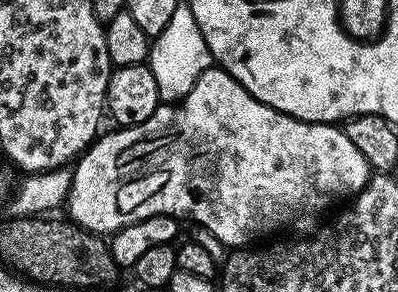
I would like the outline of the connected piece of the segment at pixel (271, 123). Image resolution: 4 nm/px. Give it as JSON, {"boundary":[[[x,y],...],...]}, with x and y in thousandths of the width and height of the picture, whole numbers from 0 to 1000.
{"boundary":[[[553,229],[525,233],[490,284],[490,298],[480,298],[480,312],[457,346],[407,353],[394,363],[379,408],[347,428],[294,435],[286,445],[286,455],[256,452],[234,493],[201,538],[191,541],[178,579],[183,610],[168,678],[171,753],[204,784],[246,805],[296,798],[309,777],[319,777],[329,764],[349,764],[372,743],[440,743],[447,750],[477,743],[477,760],[485,771],[520,777],[520,791],[530,791],[530,805],[540,805],[540,818],[550,818],[570,846],[626,846],[653,829],[646,822],[671,808],[676,795],[696,798],[704,784],[721,781],[724,771],[756,771],[764,757],[776,757],[784,743],[822,726],[844,688],[864,692],[869,682],[894,675],[910,640],[927,623],[932,603],[932,582],[912,517],[902,517],[902,503],[892,503],[892,490],[882,490],[882,476],[872,476],[864,438],[837,421],[754,414],[731,394],[691,380],[691,366],[671,366],[671,353],[641,339],[570,240]]]}

